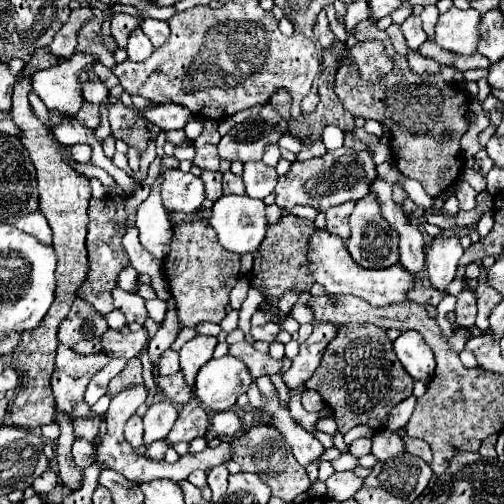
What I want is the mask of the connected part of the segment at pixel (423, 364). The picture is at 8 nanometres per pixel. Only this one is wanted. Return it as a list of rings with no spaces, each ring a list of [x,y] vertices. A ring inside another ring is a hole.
[[[403,331],[395,341],[393,349],[397,353],[397,359],[405,367],[405,371],[419,381],[429,381],[435,371],[435,359],[431,347],[423,341],[423,337],[417,331]]]

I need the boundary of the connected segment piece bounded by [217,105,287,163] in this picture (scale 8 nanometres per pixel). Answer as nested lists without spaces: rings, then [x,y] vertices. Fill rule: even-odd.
[[[263,105],[263,115],[237,123],[221,137],[217,151],[219,159],[227,161],[259,161],[267,143],[277,143],[279,133],[287,131],[287,123],[277,115],[271,105]]]

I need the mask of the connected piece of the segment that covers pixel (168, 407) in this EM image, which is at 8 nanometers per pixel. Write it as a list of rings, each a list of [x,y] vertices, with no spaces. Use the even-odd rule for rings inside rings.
[[[169,401],[153,403],[143,417],[145,447],[149,447],[153,441],[165,439],[173,427],[173,423],[177,421],[177,417],[179,417],[179,411],[173,407],[173,403],[169,403]]]

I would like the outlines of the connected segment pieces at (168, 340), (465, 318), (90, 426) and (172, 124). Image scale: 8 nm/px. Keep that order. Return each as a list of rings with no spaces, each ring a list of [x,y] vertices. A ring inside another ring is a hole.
[[[169,299],[169,301],[167,301],[165,321],[161,323],[157,335],[151,339],[149,349],[147,349],[149,359],[151,359],[153,365],[157,365],[157,359],[161,357],[161,353],[171,347],[171,343],[173,343],[175,337],[177,337],[177,333],[179,333],[179,325],[177,325],[177,313],[175,313],[175,299]]]
[[[461,291],[457,295],[457,307],[455,307],[457,323],[463,327],[471,327],[475,324],[477,315],[477,300],[471,291]]]
[[[75,417],[75,419],[73,419],[73,431],[75,431],[75,437],[83,437],[83,439],[87,439],[87,441],[95,441],[99,423],[101,423],[101,417],[95,417],[95,419]]]
[[[157,105],[155,109],[143,111],[143,117],[147,117],[159,129],[167,131],[167,129],[183,129],[193,115],[191,115],[191,111],[187,111],[187,107],[179,107],[179,105]]]

